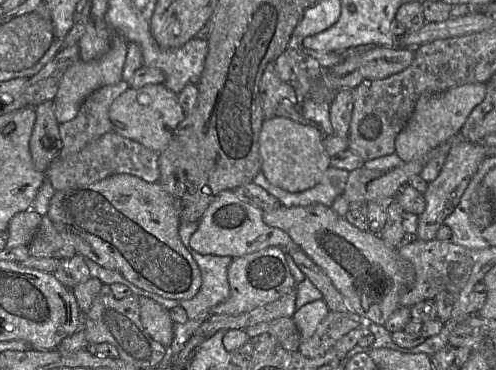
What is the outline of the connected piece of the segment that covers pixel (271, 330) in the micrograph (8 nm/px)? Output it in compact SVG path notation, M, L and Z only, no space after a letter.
M282 317L270 322L260 323L245 330L249 338L261 334L273 336L280 346L290 352L298 351L301 337L292 317Z

